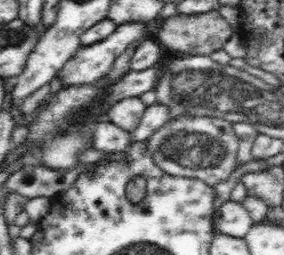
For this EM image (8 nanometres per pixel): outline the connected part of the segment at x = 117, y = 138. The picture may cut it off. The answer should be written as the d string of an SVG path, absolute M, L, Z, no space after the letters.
M107 119L96 123L91 132L91 148L103 153L124 152L130 143L129 131Z

